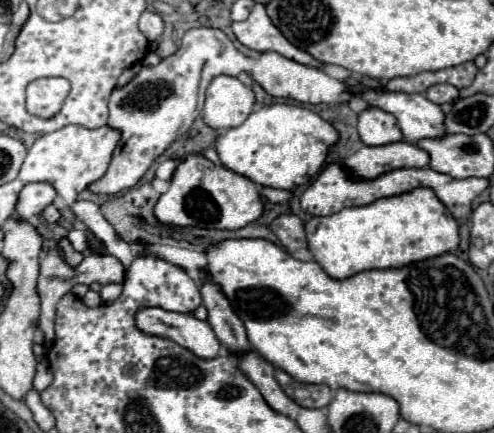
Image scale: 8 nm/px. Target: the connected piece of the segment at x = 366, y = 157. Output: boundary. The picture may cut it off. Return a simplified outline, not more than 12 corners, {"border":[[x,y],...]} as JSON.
{"border":[[413,143],[361,147],[343,161],[351,179],[427,167]]}

